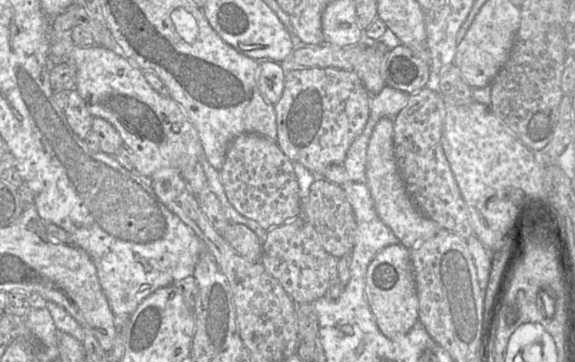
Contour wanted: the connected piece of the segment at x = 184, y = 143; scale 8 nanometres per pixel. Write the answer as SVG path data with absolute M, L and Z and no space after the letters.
M76 44L62 57L73 59L77 67L75 89L84 100L93 117L107 120L120 134L123 143L134 154L134 171L142 177L151 176L161 168L181 170L190 160L201 159L204 150L198 132L183 109L171 97L165 97L155 91L147 82L144 73L132 60L116 51L93 44L82 47Z

